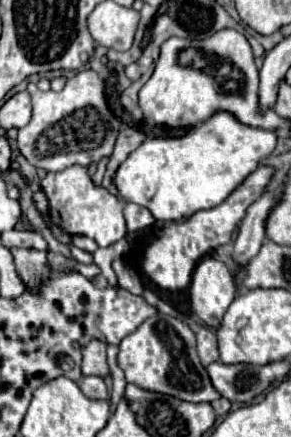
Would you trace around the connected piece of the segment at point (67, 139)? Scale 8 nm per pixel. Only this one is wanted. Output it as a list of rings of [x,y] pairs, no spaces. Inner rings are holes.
[[[76,72],[60,92],[42,92],[34,82],[28,82],[28,92],[32,96],[32,118],[18,130],[18,148],[32,166],[56,172],[74,164],[98,164],[104,156],[112,156],[120,120],[116,120],[106,104],[104,80],[98,72]]]

